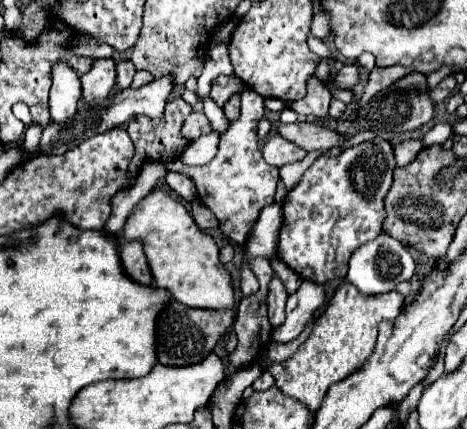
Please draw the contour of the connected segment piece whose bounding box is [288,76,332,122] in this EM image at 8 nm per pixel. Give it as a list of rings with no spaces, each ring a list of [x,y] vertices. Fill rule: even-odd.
[[[314,76],[308,80],[308,94],[302,100],[296,100],[292,104],[288,104],[294,112],[298,114],[306,114],[306,116],[314,116],[316,122],[318,120],[328,120],[328,106],[330,106],[332,94],[328,92],[326,84],[316,80]]]

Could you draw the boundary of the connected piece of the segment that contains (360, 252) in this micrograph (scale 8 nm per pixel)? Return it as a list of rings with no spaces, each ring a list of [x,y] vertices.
[[[382,232],[380,236],[376,236],[376,240],[370,240],[368,244],[362,244],[360,248],[356,248],[350,260],[350,270],[346,280],[352,282],[362,294],[370,296],[370,294],[396,290],[396,286],[404,280],[410,280],[412,274],[414,274],[414,258],[408,252],[408,248],[404,248],[398,240]]]

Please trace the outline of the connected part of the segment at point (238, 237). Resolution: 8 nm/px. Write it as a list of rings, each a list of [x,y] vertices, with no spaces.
[[[254,90],[242,92],[242,114],[230,124],[230,128],[220,136],[220,150],[210,164],[204,166],[186,166],[182,160],[172,160],[166,166],[168,172],[180,172],[194,180],[200,200],[216,214],[220,220],[220,232],[236,242],[244,244],[258,220],[260,210],[266,204],[274,202],[274,192],[278,184],[278,168],[272,168],[264,162],[258,148],[256,128],[264,116],[264,98]]]

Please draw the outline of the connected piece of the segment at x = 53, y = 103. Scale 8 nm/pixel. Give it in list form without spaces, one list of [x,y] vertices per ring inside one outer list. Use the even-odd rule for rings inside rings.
[[[56,64],[52,68],[52,90],[50,90],[50,116],[54,122],[72,118],[78,110],[80,100],[80,78],[68,64]]]

